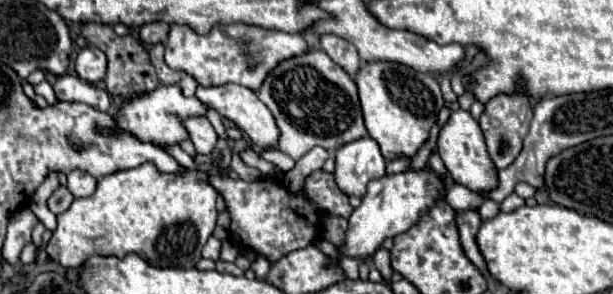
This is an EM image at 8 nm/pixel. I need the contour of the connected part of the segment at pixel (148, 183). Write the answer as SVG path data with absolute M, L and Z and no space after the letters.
M152 163L106 175L98 181L94 195L86 199L74 199L72 207L68 207L64 215L58 215L58 227L52 233L50 243L46 245L46 253L64 269L80 269L92 255L116 255L118 259L124 259L124 255L130 253L140 255L152 267L192 269L200 261L200 251L212 235L218 217L218 191L212 185L208 185L206 179L206 173L188 169L176 175L158 173L158 169Z

